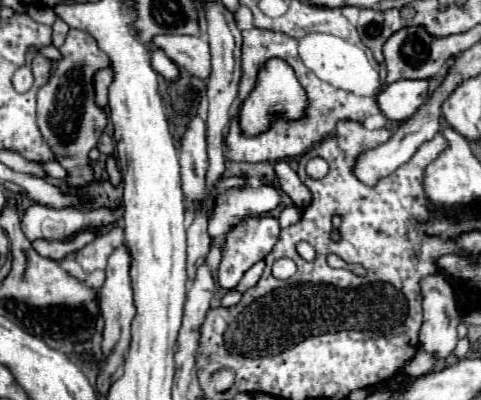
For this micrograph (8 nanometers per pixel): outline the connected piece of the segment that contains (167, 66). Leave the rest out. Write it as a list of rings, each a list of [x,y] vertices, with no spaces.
[[[160,49],[152,51],[152,67],[154,67],[164,79],[168,79],[168,81],[174,81],[174,79],[180,77],[178,67],[176,67],[176,65],[164,55],[164,51],[160,51]]]

